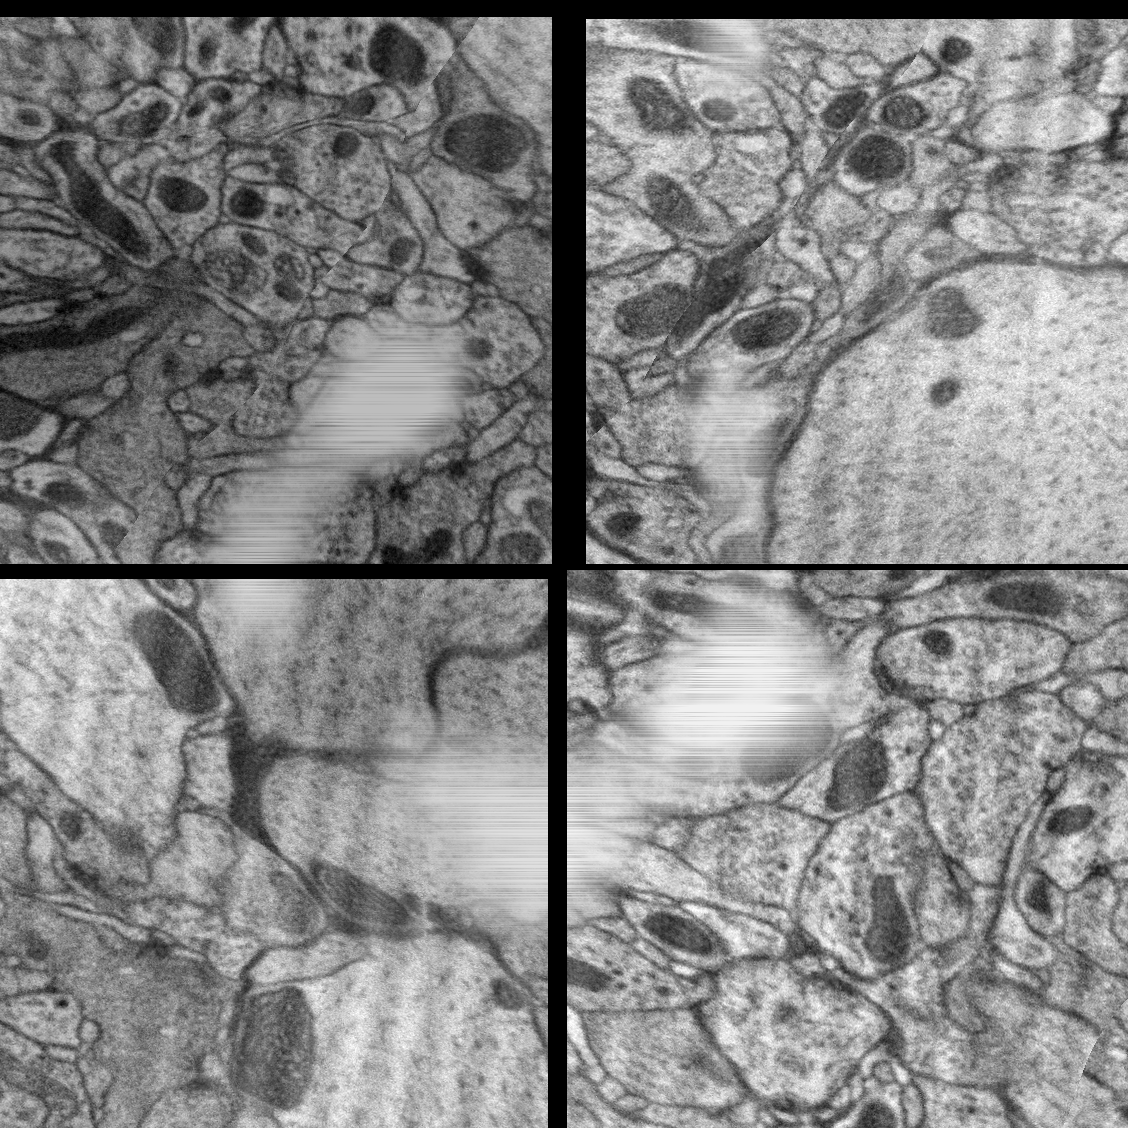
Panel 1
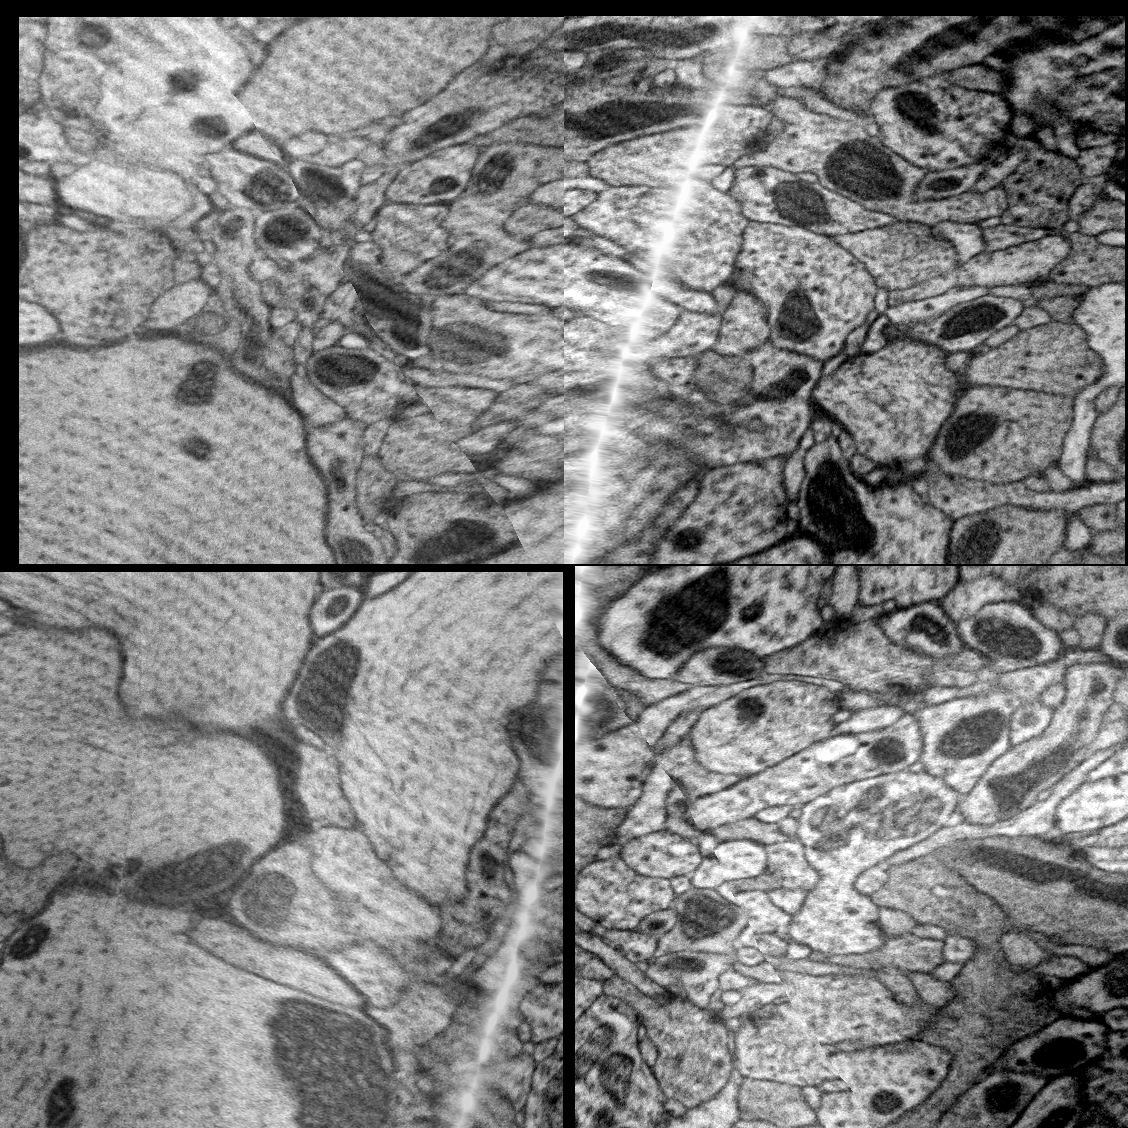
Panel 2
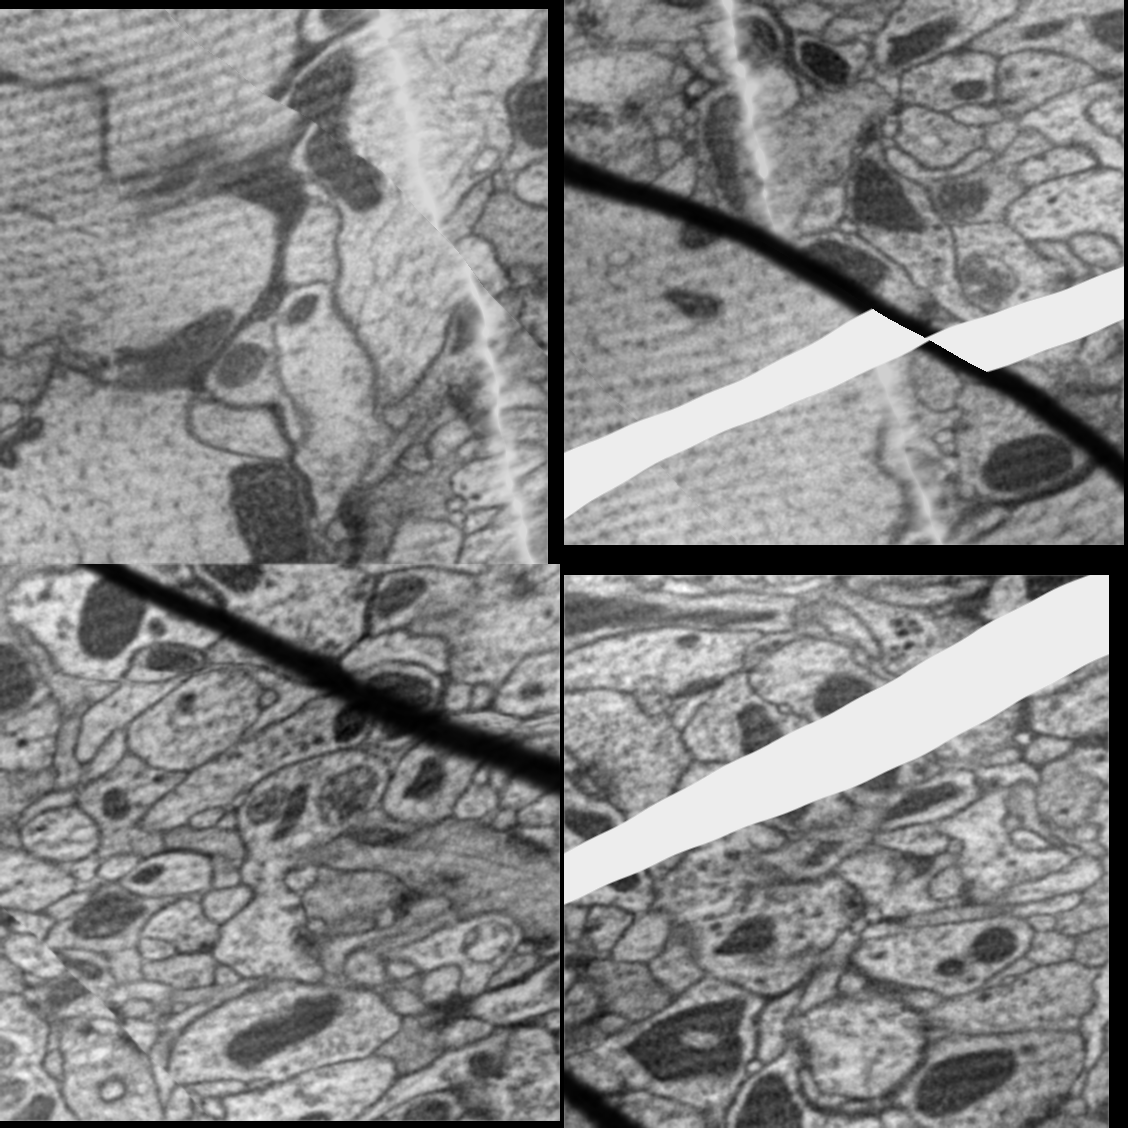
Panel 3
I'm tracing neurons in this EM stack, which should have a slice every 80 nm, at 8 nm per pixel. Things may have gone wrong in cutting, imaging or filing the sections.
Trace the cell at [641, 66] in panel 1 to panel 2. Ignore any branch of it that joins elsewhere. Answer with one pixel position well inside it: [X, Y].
[510, 172]

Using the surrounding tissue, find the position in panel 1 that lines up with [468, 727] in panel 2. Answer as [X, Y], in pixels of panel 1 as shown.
[39, 692]

